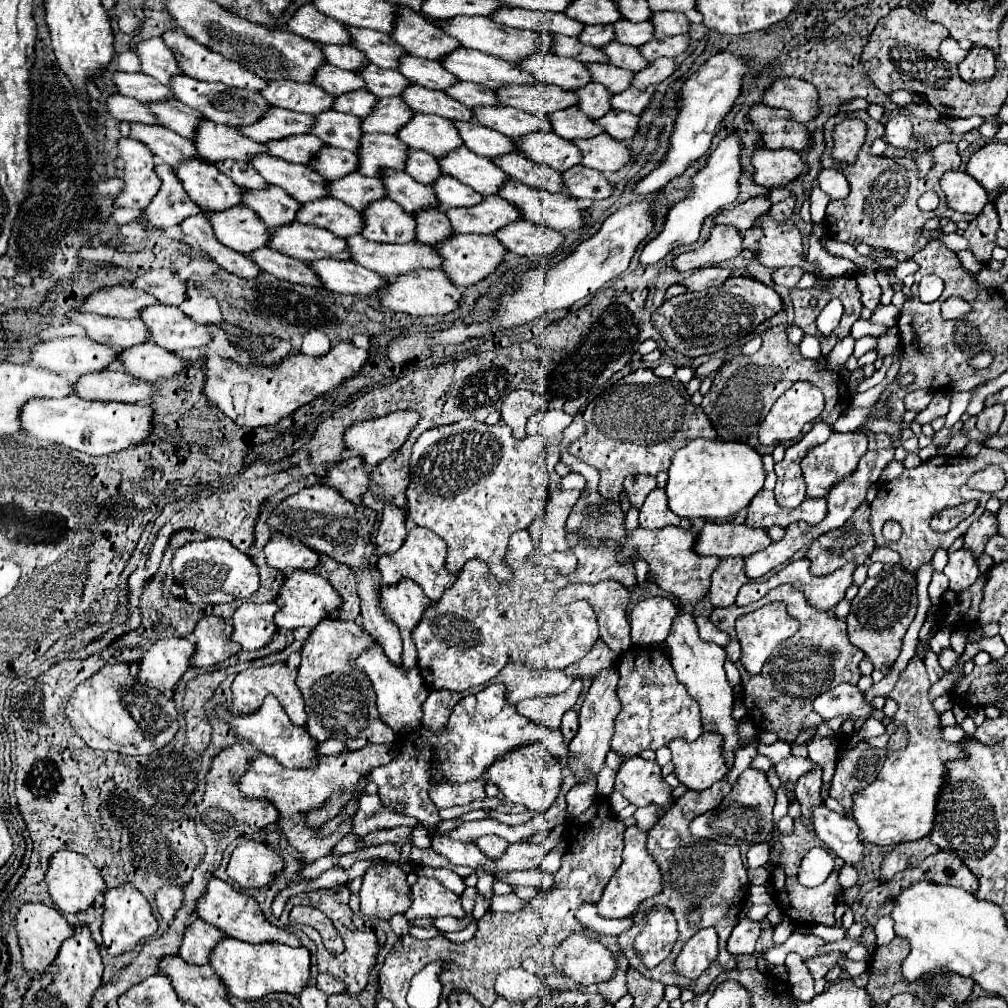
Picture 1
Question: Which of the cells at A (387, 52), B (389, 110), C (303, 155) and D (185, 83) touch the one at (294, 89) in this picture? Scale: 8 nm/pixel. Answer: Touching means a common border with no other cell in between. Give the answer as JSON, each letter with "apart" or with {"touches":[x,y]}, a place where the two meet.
{"A":"apart","B":"apart","C":"apart","D":{"touches":[264,97]}}

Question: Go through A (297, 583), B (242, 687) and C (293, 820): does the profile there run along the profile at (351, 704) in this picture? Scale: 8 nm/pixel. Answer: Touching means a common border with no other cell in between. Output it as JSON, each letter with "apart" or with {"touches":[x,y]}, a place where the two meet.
{"A":{"touches":[321,620]},"B":{"touches":[302,696]},"C":{"touches":[368,744]}}

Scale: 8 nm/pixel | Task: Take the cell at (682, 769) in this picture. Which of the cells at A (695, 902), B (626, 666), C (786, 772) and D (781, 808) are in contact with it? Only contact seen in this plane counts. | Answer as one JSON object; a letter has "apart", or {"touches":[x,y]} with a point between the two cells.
{"A":{"touches":[706,788]},"B":{"touches":[685,738]},"C":"apart","D":"apart"}

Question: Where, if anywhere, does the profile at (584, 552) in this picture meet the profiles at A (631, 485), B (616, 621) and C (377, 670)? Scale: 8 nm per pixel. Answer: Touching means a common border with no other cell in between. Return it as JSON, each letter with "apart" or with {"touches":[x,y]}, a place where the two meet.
{"A":"apart","B":{"touches":[588,583]},"C":{"touches":[421,678]}}

